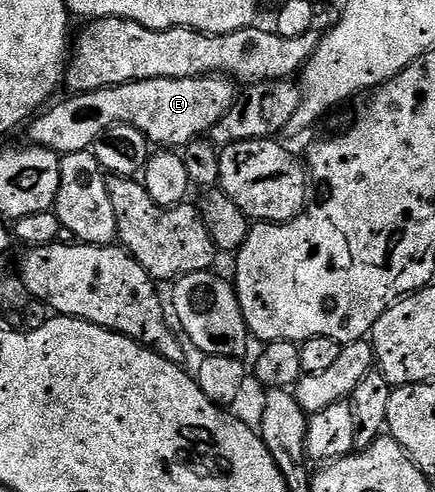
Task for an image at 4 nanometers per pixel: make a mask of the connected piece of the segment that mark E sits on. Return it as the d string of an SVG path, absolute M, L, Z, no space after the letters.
M214 75L192 79L148 79L91 93L74 93L59 105L51 104L29 122L28 141L59 155L85 153L110 130L111 125L131 125L150 140L151 146L185 147L209 134L212 126L225 115L228 105L225 100L218 101L218 81Z

